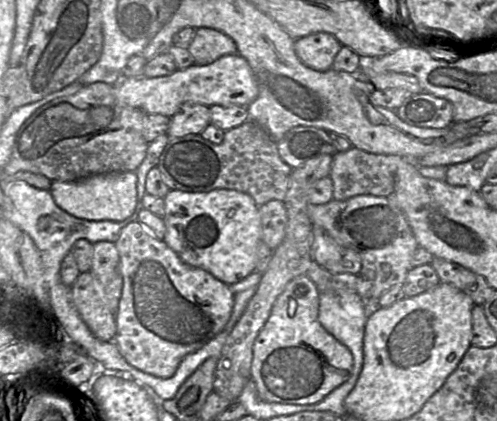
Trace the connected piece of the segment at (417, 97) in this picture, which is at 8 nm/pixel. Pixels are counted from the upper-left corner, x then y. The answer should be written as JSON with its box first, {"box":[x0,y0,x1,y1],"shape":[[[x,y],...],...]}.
{"box":[396,92,453,128],"shape":[[[428,92],[412,94],[396,110],[406,123],[426,128],[445,128],[453,123],[453,105],[447,99]]]}

